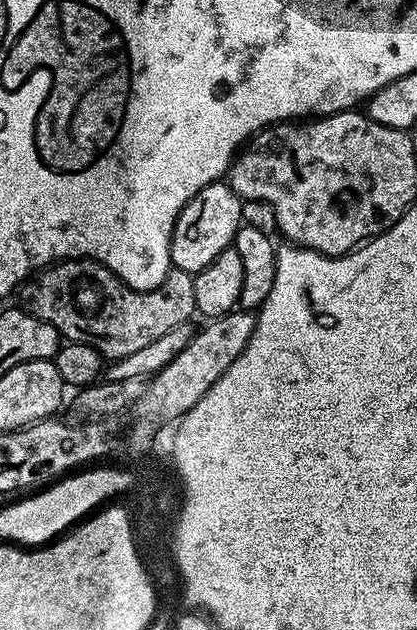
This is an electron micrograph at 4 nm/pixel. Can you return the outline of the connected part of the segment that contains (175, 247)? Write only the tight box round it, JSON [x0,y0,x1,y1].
[170,181,243,273]

